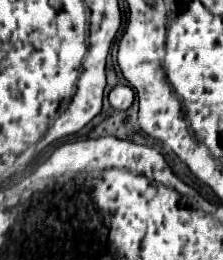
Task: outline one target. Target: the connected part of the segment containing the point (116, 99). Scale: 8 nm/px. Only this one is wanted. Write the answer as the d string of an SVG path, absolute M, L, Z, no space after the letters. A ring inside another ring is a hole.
M119 84L115 86L111 92L109 92L109 104L115 108L115 110L127 110L131 104L133 104L133 90L125 84Z

